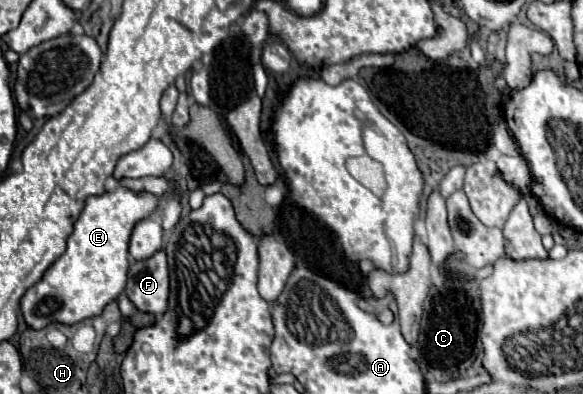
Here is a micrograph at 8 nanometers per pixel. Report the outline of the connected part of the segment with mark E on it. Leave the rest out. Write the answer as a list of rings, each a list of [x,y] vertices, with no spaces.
[[[117,187],[113,193],[87,199],[83,213],[75,221],[73,235],[67,239],[65,253],[31,289],[27,289],[21,299],[21,313],[27,325],[33,329],[43,329],[55,321],[73,325],[101,315],[103,307],[115,301],[125,289],[129,269],[129,239],[133,227],[157,211],[157,195],[147,191],[131,191],[125,187]]]

